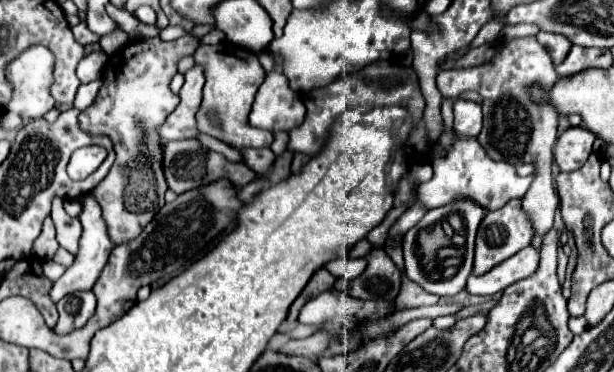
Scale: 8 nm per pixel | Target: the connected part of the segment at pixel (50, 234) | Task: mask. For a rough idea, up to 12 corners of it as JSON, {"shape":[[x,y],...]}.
{"shape":[[51,217],[35,239],[33,255],[53,259],[59,243]]}

